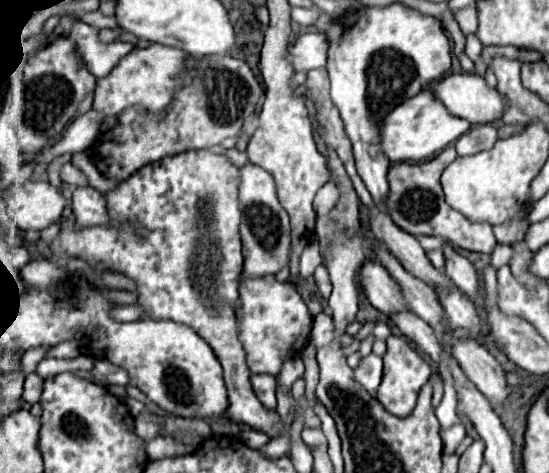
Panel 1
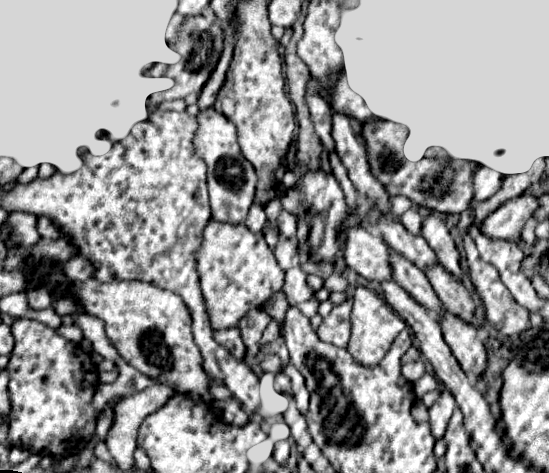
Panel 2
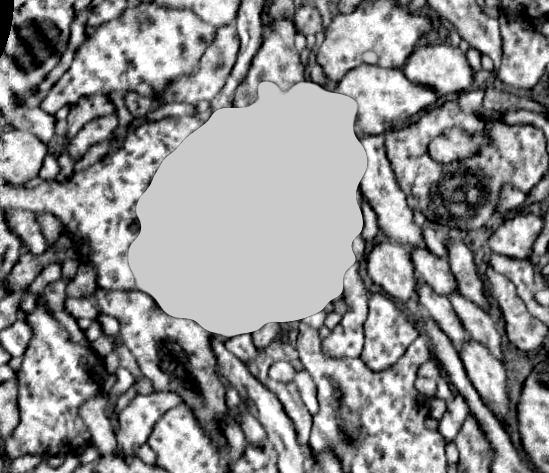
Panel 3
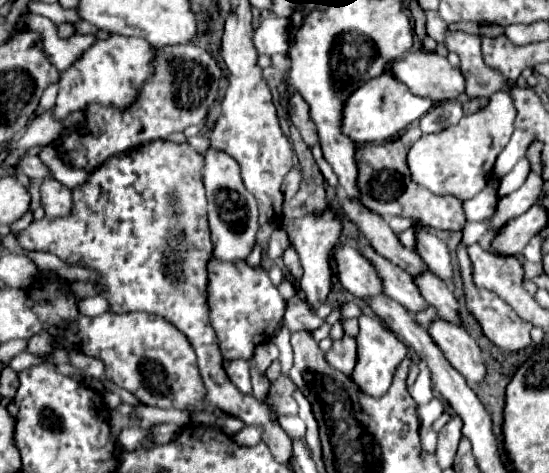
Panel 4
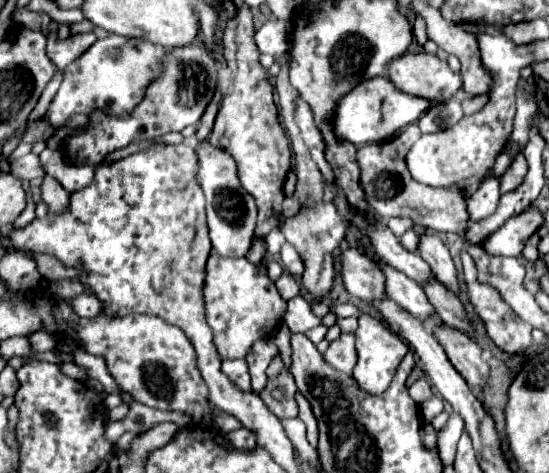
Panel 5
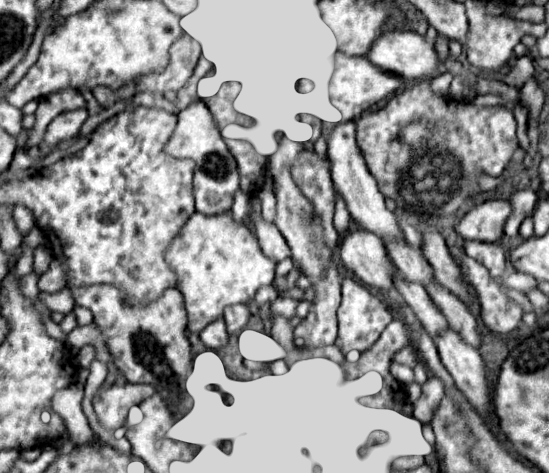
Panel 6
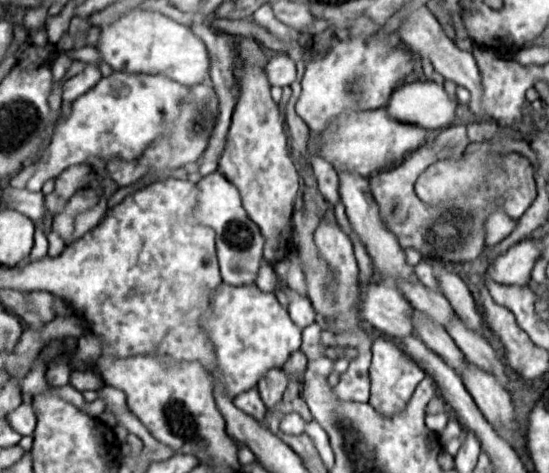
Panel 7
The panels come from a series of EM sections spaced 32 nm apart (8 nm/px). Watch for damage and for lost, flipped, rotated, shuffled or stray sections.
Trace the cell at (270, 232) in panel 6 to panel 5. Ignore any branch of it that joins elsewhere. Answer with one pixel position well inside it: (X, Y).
(288, 287)

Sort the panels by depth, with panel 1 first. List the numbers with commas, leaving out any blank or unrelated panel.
1, 4, 5, 2, 7, 3, 6

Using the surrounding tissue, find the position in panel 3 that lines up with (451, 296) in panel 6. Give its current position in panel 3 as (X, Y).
(478, 311)

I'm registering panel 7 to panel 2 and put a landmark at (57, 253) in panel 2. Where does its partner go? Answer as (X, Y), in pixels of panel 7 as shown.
(72, 330)

